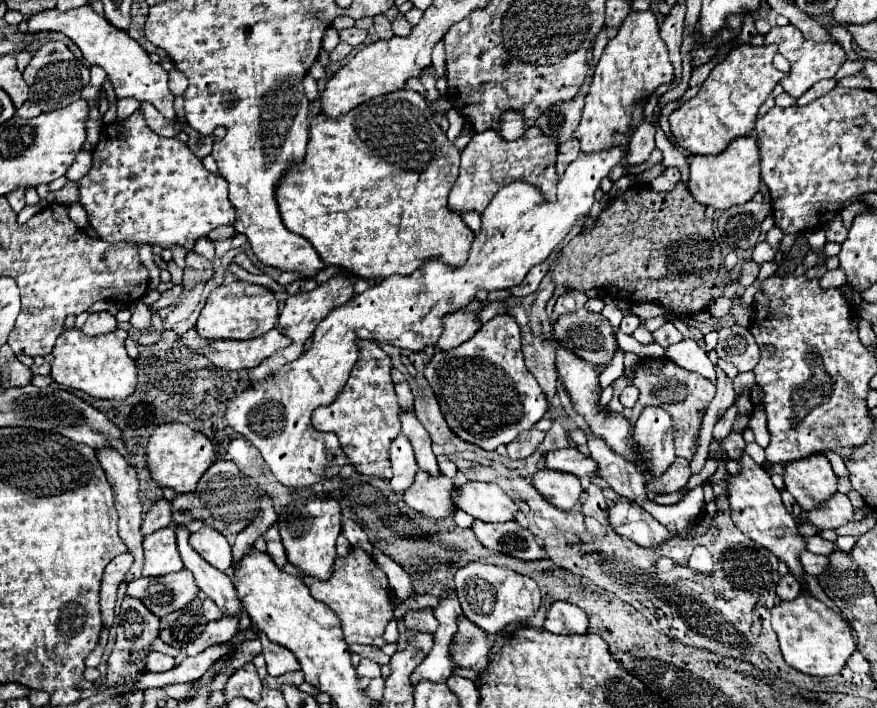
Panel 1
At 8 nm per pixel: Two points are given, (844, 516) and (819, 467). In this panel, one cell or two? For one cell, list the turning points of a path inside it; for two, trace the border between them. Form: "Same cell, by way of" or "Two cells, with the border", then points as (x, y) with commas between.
Two cells, with the border (804, 514), (822, 506), (838, 491)

